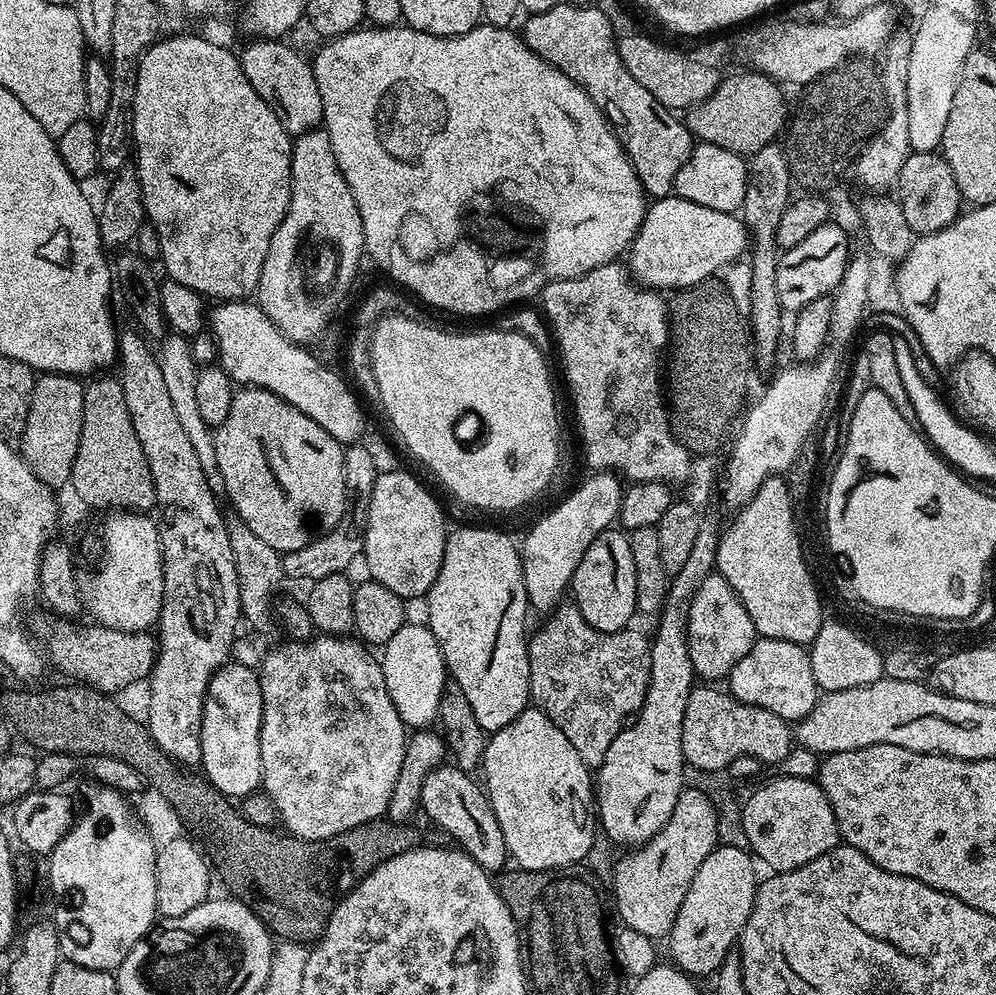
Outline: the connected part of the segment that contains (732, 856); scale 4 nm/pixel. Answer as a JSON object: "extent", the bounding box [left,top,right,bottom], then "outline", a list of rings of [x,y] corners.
{"extent":[666,843,758,978],"outline":[[[721,843],[710,854],[706,854],[706,862],[698,866],[698,874],[694,874],[694,882],[690,882],[690,890],[686,890],[686,898],[682,898],[682,906],[678,910],[678,916],[674,918],[674,926],[666,937],[668,948],[672,951],[671,963],[693,978],[711,977],[715,974],[722,966],[726,954],[737,947],[740,937],[744,935],[744,927],[754,906],[758,875],[756,876],[757,865],[753,857],[741,848]]]}

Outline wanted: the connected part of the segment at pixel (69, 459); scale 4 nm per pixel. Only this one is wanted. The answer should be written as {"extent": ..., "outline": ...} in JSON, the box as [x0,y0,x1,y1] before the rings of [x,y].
{"extent":[18,372,85,489],"outline":[[[45,372],[37,375],[36,385],[30,398],[30,414],[26,418],[26,426],[18,437],[18,451],[24,457],[41,480],[53,489],[67,485],[72,478],[74,458],[78,454],[78,438],[82,434],[82,414],[84,413],[85,385],[79,376],[63,376],[57,372]]]}

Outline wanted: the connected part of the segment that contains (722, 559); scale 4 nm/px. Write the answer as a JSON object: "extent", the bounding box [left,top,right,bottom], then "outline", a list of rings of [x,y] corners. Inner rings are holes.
{"extent":[715,475,826,646],"outline":[[[783,475],[765,478],[754,498],[750,498],[750,502],[735,513],[736,521],[728,529],[723,529],[715,571],[730,582],[742,606],[746,606],[746,614],[750,614],[750,622],[754,622],[757,637],[808,646],[823,626],[826,613],[825,605],[816,601],[816,592],[812,592],[812,584],[808,584],[808,576],[804,576],[800,552],[796,552],[800,532],[796,526],[796,516],[792,513],[792,504],[794,498],[788,493],[788,482]]]}

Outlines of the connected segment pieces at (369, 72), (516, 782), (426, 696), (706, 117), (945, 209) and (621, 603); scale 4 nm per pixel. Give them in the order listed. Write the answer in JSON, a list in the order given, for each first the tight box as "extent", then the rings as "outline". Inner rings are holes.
[{"extent":[310,22,646,280],"outline":[[[481,22],[461,36],[431,36],[407,26],[367,27],[357,32],[345,31],[344,35],[321,43],[324,45],[317,50],[316,57],[310,60],[312,73],[318,82],[318,94],[322,94],[322,127],[330,138],[330,146],[334,146],[334,158],[354,194],[358,214],[362,214],[362,234],[368,232],[368,236],[372,236],[372,244],[364,244],[365,253],[376,252],[384,240],[388,240],[388,248],[391,250],[392,244],[400,240],[400,244],[408,248],[408,256],[428,256],[432,240],[453,240],[456,232],[464,232],[464,224],[468,224],[468,232],[472,232],[472,224],[488,220],[488,216],[492,216],[492,204],[500,204],[500,200],[508,196],[508,200],[512,200],[508,208],[520,208],[520,204],[524,204],[524,216],[532,212],[532,216],[536,216],[536,224],[548,232],[544,268],[548,268],[549,280],[569,280],[603,264],[619,261],[625,255],[644,221],[646,193],[624,147],[620,145],[620,139],[612,131],[612,125],[582,86],[534,54],[517,33],[516,36],[512,33],[511,27],[499,28]]]},{"extent":[482,706,598,870],"outline":[[[535,706],[525,708],[510,726],[491,733],[487,737],[482,771],[483,787],[492,803],[498,826],[502,826],[502,838],[506,838],[508,855],[517,869],[550,870],[576,866],[588,856],[592,843],[598,836],[598,820],[594,815],[594,776],[578,758],[578,750],[570,746],[566,734],[546,718],[546,714]]]},{"extent":[379,622,450,730],"outline":[[[406,622],[402,630],[382,646],[382,652],[384,656],[379,657],[379,662],[386,678],[386,690],[390,690],[390,702],[394,702],[404,725],[412,730],[424,730],[435,725],[440,715],[444,685],[450,680],[438,638],[434,638],[427,623]]]},{"extent":[686,70,790,158],"outline":[[[755,70],[744,71],[748,72],[725,75],[710,98],[687,109],[686,123],[697,141],[722,146],[722,150],[747,158],[762,150],[762,146],[777,143],[789,123],[790,108],[788,112],[788,104],[784,101],[785,89],[777,81]]]},{"extent":[898,151,962,233],"outline":[[[935,151],[909,152],[900,171],[899,188],[898,201],[913,233],[937,232],[947,224],[954,223],[957,216],[961,215],[962,201],[958,182],[954,182],[954,174],[950,174],[950,166],[944,161],[943,155]]]},{"extent":[570,527,637,632],"outline":[[[608,527],[590,542],[574,570],[570,596],[582,618],[586,618],[594,630],[620,632],[633,623],[632,616],[637,615],[634,554],[630,554],[628,536],[619,527]]]}]

